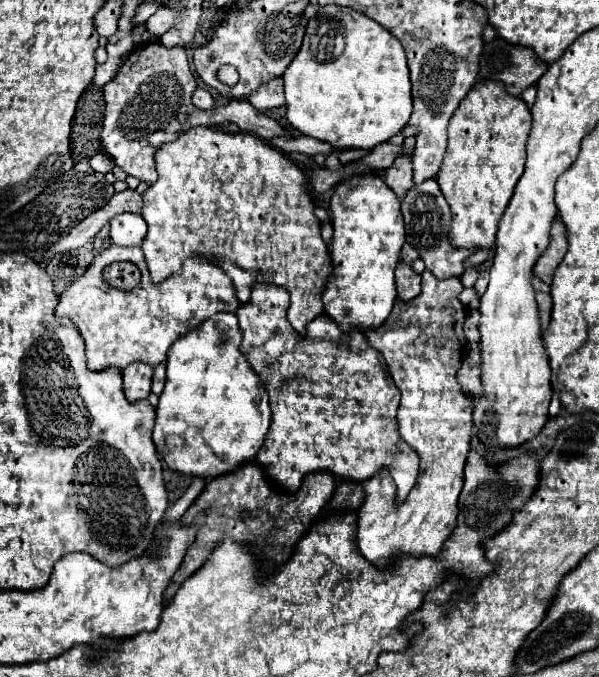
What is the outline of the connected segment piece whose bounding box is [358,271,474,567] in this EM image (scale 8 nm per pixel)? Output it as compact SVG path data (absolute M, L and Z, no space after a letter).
M430 271L422 273L422 293L416 301L406 305L406 309L432 309L432 317L424 321L424 345L406 345L406 347L394 347L394 345L382 345L382 335L390 327L378 327L378 329L366 329L364 335L370 345L380 349L386 355L388 373L394 379L396 387L402 393L402 401L398 407L398 431L400 437L418 453L420 457L420 473L418 481L408 493L406 501L402 505L396 505L396 485L392 477L386 471L376 473L372 479L362 483L364 489L364 501L358 509L358 549L362 551L362 557L370 559L370 563L378 567L386 567L386 559L390 555L426 555L436 557L442 549L442 543L450 537L450 533L456 527L456 513L458 513L458 495L462 491L464 481L464 465L466 455L470 451L470 435L472 435L472 409L474 399L464 395L460 391L460 385L456 381L456 373L462 365L462 351L466 347L466 339L462 335L462 323L466 319L464 305L456 299L462 291L460 279L452 277L446 281L438 281L430 275Z

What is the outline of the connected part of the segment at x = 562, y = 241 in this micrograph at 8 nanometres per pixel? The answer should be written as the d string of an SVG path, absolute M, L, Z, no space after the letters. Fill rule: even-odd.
M554 219L552 229L550 229L550 245L548 249L538 257L538 261L534 263L534 275L544 281L544 283L552 283L552 273L554 269L560 265L564 253L568 251L568 243L566 243L566 229L564 225Z

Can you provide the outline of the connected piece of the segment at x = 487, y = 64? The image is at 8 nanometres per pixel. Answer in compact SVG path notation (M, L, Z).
M494 39L482 47L478 75L484 81L500 81L504 83L506 93L518 95L526 87L532 87L546 71L548 65L538 61L540 59L534 55L534 51L510 45L502 39Z

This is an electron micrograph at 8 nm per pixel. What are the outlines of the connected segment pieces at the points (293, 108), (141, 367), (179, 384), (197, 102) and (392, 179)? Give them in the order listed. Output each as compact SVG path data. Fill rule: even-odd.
M336 5L320 7L318 15L308 21L304 43L302 43L296 59L286 69L282 79L284 79L284 95L286 95L286 115L284 115L286 123L292 129L300 131L302 135L308 135L312 139L330 143L334 149L372 149L372 147L376 147L380 143L386 143L390 137L394 137L408 123L410 113L412 113L410 71L408 71L408 65L406 65L406 53L402 49L402 43L394 35L390 35L390 31L386 31L382 25L378 25L374 19L368 19L366 15L362 15L362 13L354 11L354 9L348 9L348 7L336 7Z
M132 363L122 371L124 395L130 403L148 399L152 385L152 367L146 363Z
M222 315L206 319L198 329L180 337L170 347L166 361L166 385L160 393L160 403L156 407L154 445L160 451L164 463L174 473L200 477L204 481L228 475L244 463L252 463L262 447L262 439L266 439L272 415L266 389L256 371L250 367L246 355L242 355L240 351L242 335L238 327L222 331L218 327L222 321L226 321L226 317Z
M198 87L198 89L194 91L192 103L194 103L194 107L198 107L198 109L212 109L212 107L214 107L212 95L210 95L206 89L202 89L202 87Z
M412 157L396 159L396 163L386 171L384 183L398 195L398 201L404 201L408 189L414 185L412 183Z

